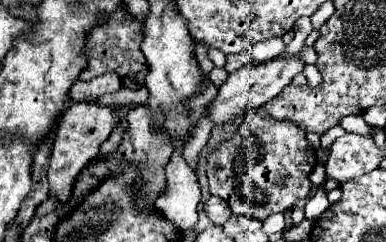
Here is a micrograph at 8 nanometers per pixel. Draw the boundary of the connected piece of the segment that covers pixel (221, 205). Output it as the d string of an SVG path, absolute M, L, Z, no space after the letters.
M210 197L206 203L204 203L204 213L208 215L208 219L214 223L214 225L224 225L232 211L228 209L228 203L220 197Z

